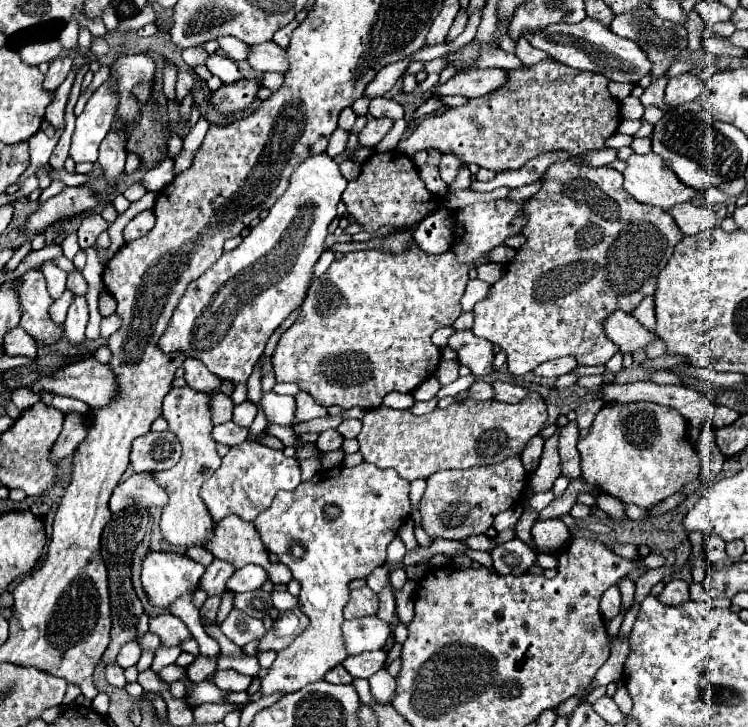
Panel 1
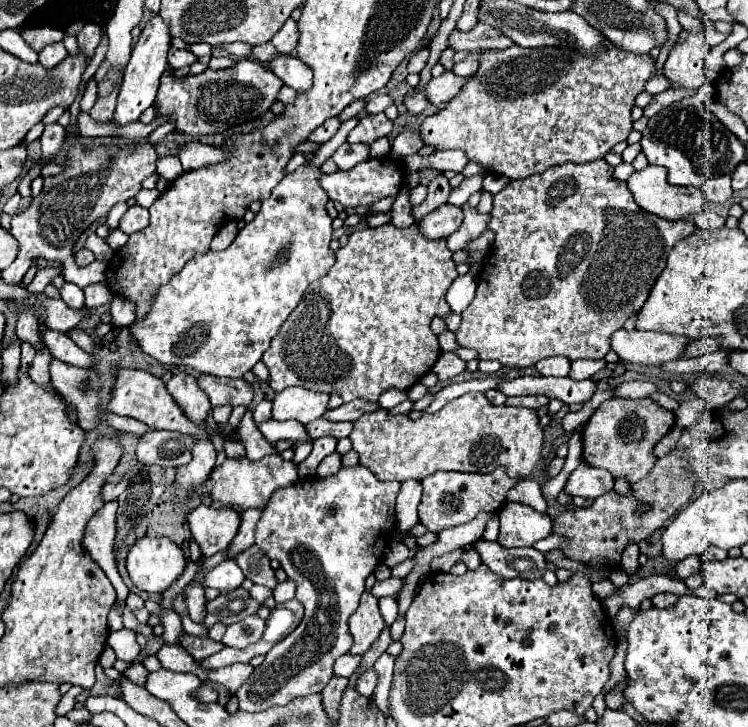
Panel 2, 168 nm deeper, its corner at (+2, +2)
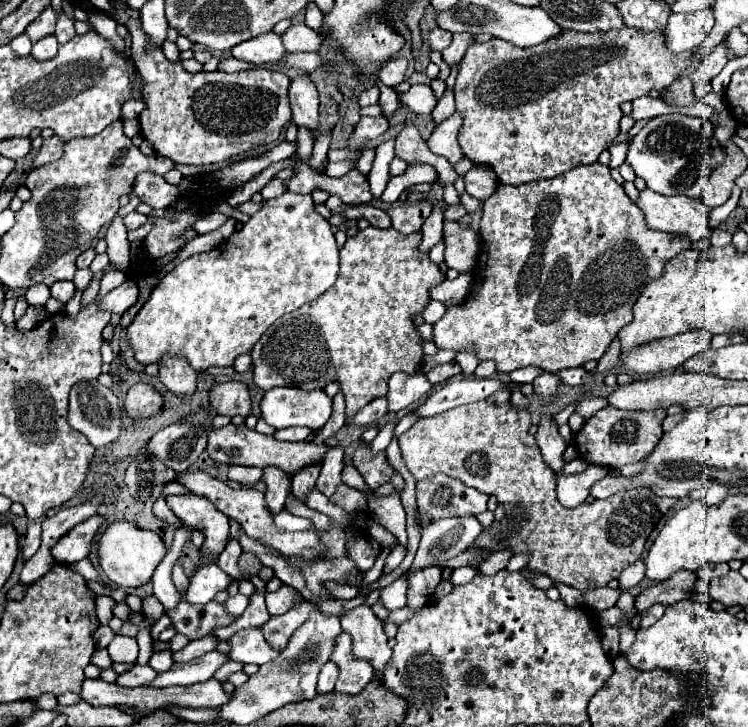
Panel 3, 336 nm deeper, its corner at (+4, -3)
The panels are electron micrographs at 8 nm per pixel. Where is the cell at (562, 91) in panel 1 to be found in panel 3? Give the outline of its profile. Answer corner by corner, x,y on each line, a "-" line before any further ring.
614,28
608,32
574,32
574,30
562,30
560,34
556,34
554,38
548,38
546,42
532,46
532,48
518,48
512,46
500,38
492,38
488,42
472,42
460,62
460,70
458,70
458,78
456,78
456,86
454,86
454,98
456,98
456,110
464,116
464,126
458,132
458,142
460,148
464,152
464,156
468,156
474,164
482,164
482,166
490,166
498,180
502,184
526,184
538,178
552,178
558,176
562,172
568,172
572,166
578,164
594,164
598,160
598,154
602,150
608,148
608,142
612,142
620,132
618,132
618,124
622,118
622,110
620,104
634,100
638,96
648,94
652,88
654,90
662,90
666,86
670,86
690,64
694,54
698,54
698,50
688,50
682,54
672,54
666,48
666,34
664,30
656,30
656,32
642,32
638,28

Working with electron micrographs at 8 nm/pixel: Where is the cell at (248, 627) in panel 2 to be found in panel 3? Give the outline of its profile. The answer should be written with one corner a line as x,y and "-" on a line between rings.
250,628
250,630
242,630
242,632
234,634
230,638
230,644
232,644
230,658
238,660
242,664
262,666
262,664
276,660
276,656
280,654
264,640
262,630
258,630
258,628

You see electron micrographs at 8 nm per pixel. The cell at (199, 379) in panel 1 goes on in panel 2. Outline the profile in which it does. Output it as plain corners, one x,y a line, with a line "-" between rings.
198,375
196,377
202,391
206,391
210,403
218,405
250,405
252,389
244,379
222,379
216,375

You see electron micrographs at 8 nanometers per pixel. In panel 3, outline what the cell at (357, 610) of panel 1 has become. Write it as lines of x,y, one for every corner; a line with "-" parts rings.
358,606
342,616
342,630
352,636
352,652
356,658
368,660
374,668
374,678
382,678
390,660
390,646
384,634
384,624
374,616
372,608

